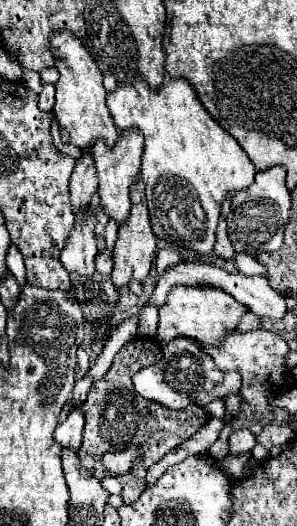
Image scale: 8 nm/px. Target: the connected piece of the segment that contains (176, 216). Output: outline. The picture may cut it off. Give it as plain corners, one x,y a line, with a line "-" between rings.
138,77
108,93
106,103
120,129
138,125
144,135
140,173
146,183
154,235
180,249
190,249
200,255
210,253
220,205
226,193
238,193
252,185
256,175
252,161
206,113
186,79
166,79
158,89
152,89

